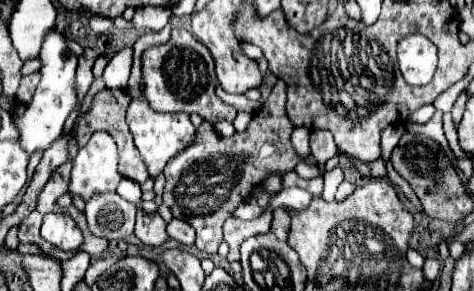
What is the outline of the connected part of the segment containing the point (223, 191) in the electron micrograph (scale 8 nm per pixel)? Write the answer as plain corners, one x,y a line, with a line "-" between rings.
278,79
270,97
262,103
260,111
254,113
248,129
234,137
224,137
208,121
196,129
196,139
184,153
178,153
164,167
166,187
164,203
170,207
176,219
188,221
196,229
196,247
214,255
222,243
222,225
232,217
234,209
270,175
284,175
296,167
300,157
294,153
290,143
292,123
288,121
286,109
286,85

